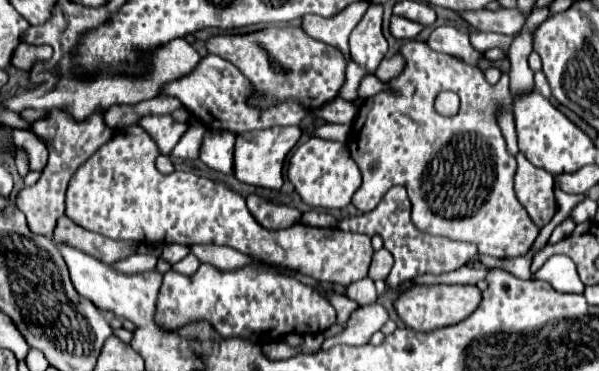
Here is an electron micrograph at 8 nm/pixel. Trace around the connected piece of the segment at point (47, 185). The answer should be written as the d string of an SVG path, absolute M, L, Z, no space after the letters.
M51 110L47 120L39 120L33 124L35 134L45 140L43 144L49 148L49 162L37 180L35 186L23 188L17 196L17 208L27 216L27 224L31 232L49 236L57 224L57 218L65 214L65 190L75 174L75 170L91 156L95 154L111 136L113 130L109 130L103 122L103 116L95 116L91 120L85 120L83 124L71 120L71 116Z

